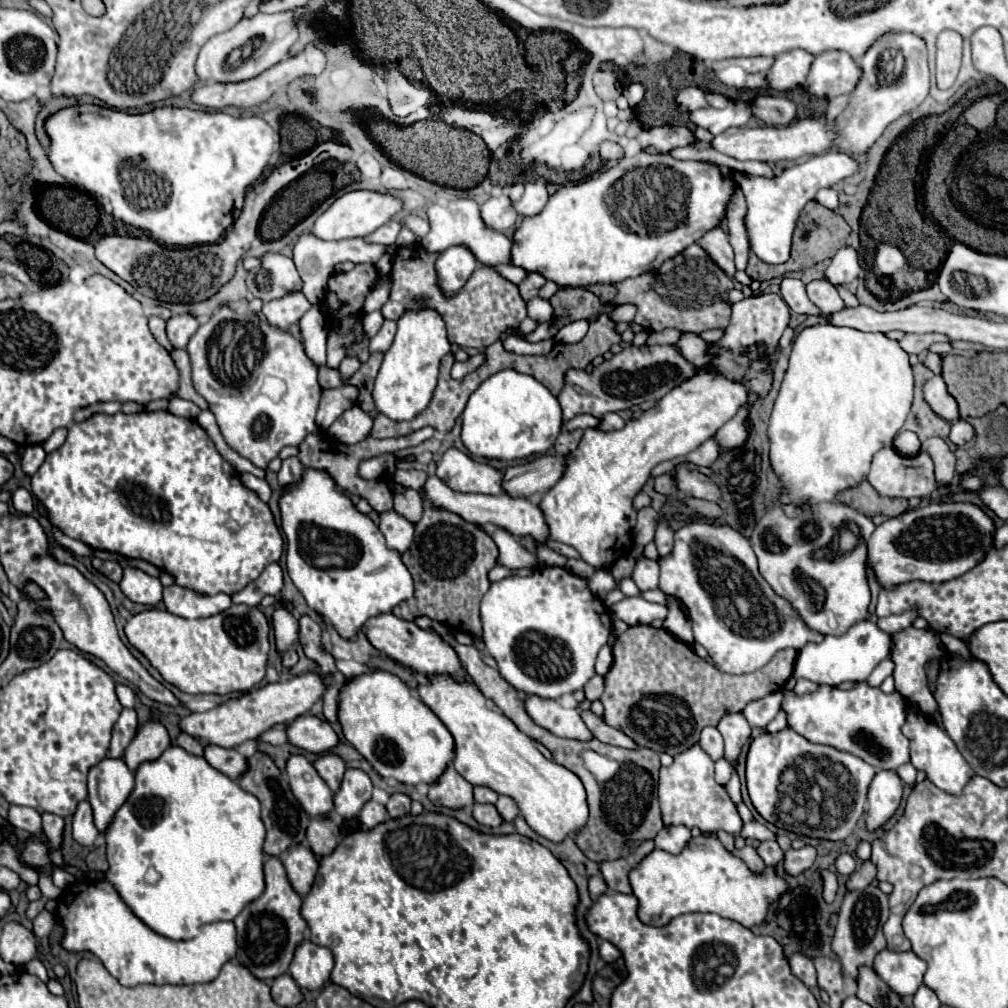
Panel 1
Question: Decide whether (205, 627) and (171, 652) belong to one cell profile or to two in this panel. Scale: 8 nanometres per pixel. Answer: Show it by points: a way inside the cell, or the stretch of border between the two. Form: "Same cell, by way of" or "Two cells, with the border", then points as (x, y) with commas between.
Same cell, by way of (186, 629), (174, 654)

